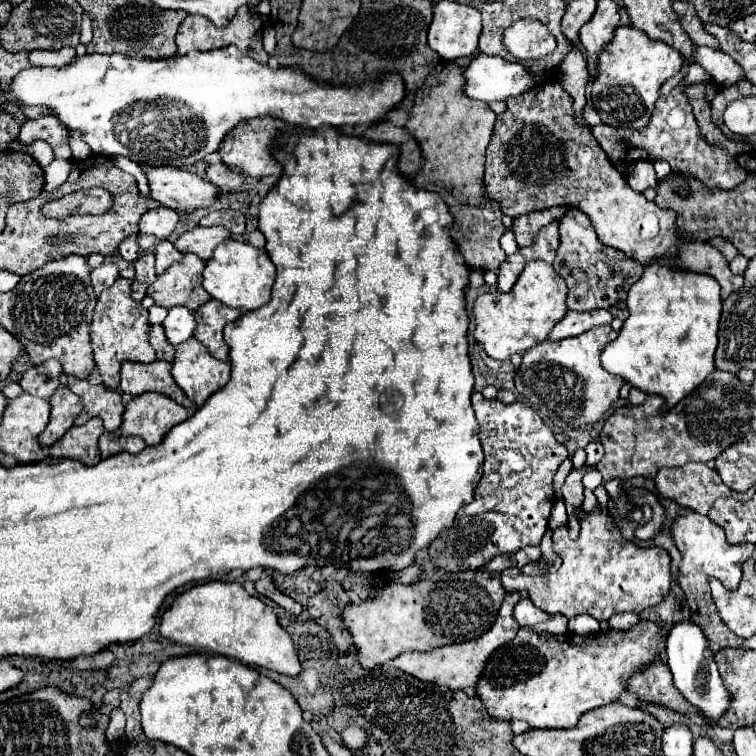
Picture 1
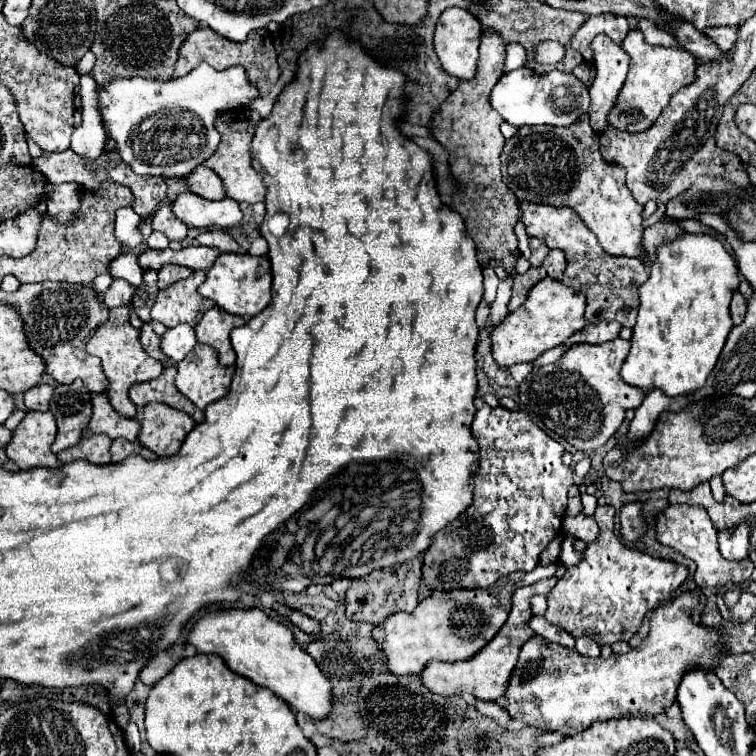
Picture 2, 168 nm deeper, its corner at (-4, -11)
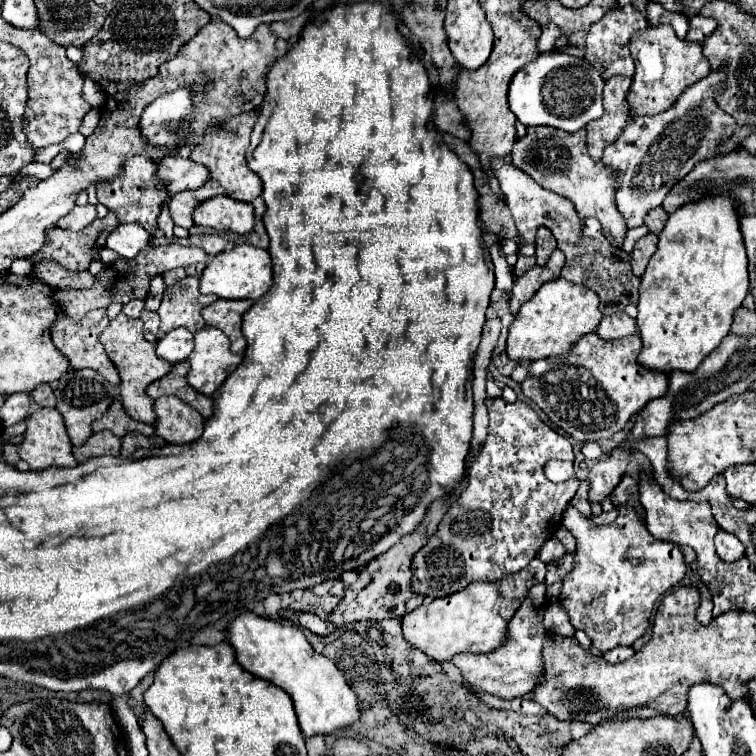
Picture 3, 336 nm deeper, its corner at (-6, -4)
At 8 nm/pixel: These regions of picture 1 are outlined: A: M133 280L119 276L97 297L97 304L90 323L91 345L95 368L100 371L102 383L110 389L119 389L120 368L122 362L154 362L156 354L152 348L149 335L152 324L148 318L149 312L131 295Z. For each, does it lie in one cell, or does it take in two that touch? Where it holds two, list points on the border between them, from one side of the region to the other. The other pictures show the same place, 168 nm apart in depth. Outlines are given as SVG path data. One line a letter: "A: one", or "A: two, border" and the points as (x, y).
A: one

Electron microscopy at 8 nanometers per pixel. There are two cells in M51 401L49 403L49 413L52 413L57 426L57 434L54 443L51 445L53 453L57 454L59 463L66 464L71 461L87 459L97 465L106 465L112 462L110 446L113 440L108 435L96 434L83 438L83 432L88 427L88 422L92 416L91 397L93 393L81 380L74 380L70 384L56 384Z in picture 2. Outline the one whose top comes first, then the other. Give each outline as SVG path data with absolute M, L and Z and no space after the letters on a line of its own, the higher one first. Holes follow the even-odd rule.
M74 380L70 384L56 384L51 401L49 403L49 413L52 413L57 426L57 434L54 443L51 445L53 453L61 453L69 447L75 445L83 439L83 432L88 427L88 422L92 416L91 397L93 393L81 380Z
M96 434L83 438L75 447L69 447L61 453L57 453L59 463L66 464L71 461L87 459L97 465L106 465L112 462L110 446L113 440L108 435Z

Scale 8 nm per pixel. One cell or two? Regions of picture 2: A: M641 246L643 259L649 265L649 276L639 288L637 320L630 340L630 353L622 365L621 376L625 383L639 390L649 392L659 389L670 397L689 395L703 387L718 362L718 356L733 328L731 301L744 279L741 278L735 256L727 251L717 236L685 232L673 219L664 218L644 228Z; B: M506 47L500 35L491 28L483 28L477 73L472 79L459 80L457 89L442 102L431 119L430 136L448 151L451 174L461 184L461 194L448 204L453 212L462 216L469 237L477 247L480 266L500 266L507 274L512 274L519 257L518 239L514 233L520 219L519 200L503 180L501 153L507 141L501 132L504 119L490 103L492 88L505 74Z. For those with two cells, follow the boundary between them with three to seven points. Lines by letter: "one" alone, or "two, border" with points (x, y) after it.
A: two, border (684, 232), (660, 245), (655, 250), (654, 261), (649, 265)
B: one

